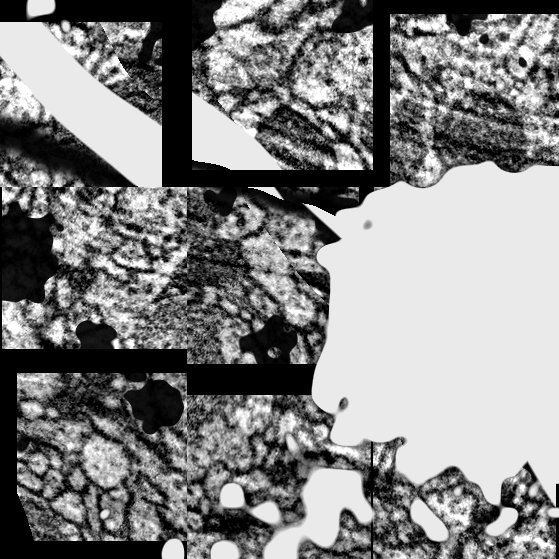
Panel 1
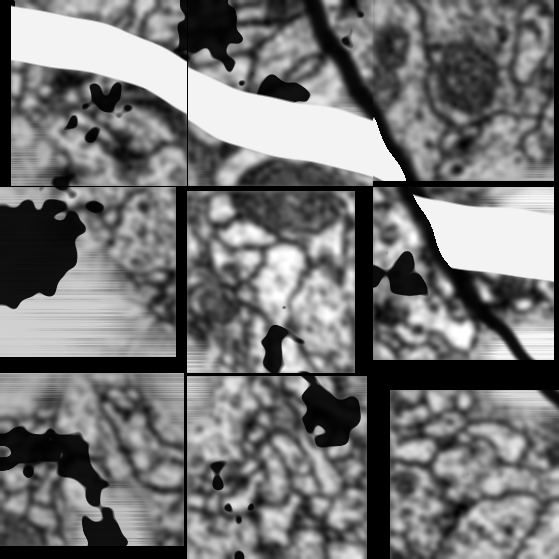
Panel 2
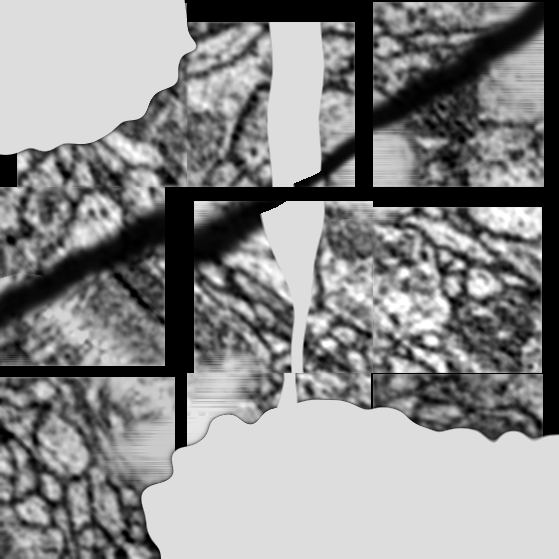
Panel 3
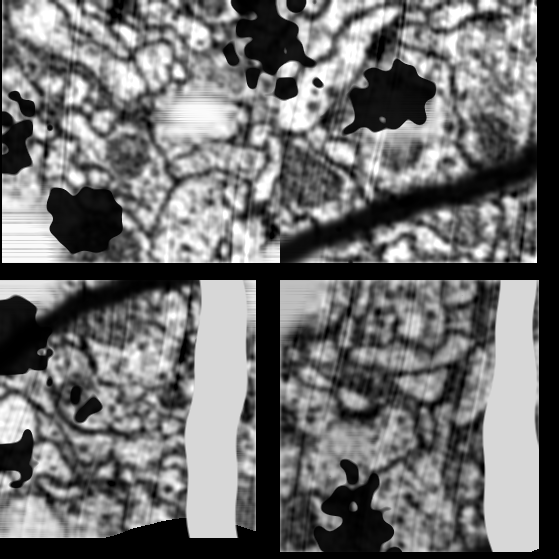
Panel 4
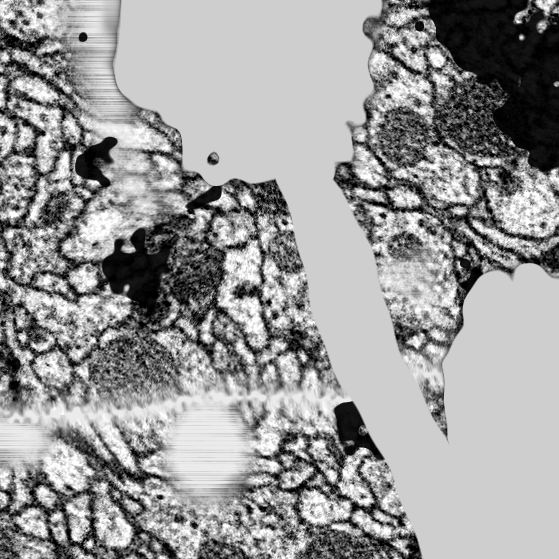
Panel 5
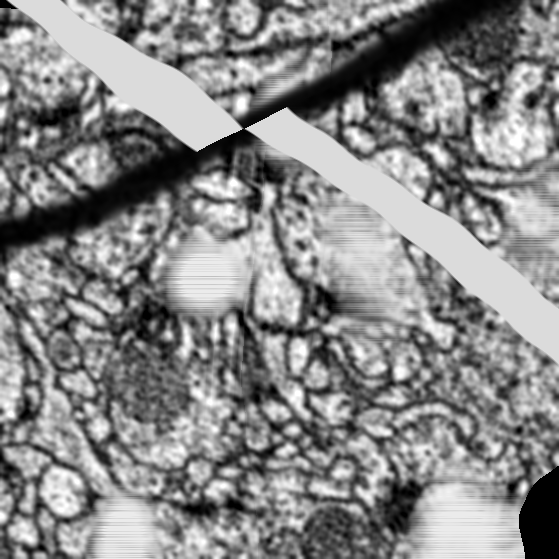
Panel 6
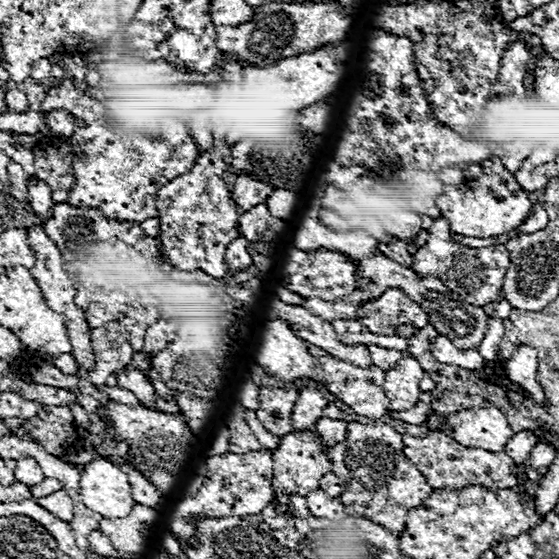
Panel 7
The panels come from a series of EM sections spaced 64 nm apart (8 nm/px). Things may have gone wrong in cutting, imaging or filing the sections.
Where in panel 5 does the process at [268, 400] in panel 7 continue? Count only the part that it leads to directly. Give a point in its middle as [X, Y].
[291, 369]

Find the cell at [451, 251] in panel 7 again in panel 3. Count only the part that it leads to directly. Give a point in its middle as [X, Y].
[481, 283]

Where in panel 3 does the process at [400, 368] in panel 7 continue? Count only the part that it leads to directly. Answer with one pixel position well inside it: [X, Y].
[437, 360]

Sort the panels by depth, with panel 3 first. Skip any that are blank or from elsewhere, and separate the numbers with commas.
3, 5, 1, 6, 2, 4, 7

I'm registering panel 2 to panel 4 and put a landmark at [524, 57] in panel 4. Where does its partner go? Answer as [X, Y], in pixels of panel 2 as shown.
[502, 3]

